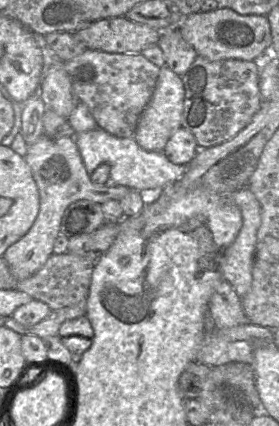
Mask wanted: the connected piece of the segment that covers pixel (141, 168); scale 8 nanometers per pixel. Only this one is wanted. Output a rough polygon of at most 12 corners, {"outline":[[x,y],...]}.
{"outline":[[100,127],[76,134],[89,175],[146,196],[181,179],[186,165]]}

